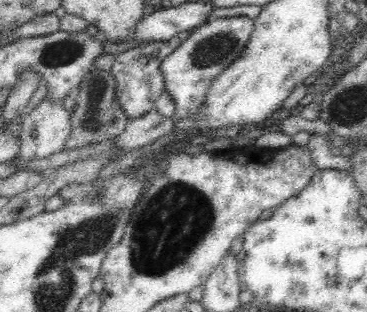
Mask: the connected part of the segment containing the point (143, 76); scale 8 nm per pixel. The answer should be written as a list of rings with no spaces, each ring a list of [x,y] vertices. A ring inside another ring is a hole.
[[[188,31],[174,35],[167,41],[152,41],[151,43],[131,48],[127,52],[115,56],[112,73],[115,77],[115,97],[125,111],[127,120],[143,116],[146,112],[153,110],[155,101],[165,92],[163,75],[159,66],[163,59],[172,54],[188,37]]]

